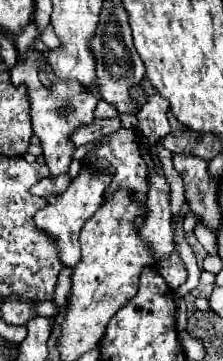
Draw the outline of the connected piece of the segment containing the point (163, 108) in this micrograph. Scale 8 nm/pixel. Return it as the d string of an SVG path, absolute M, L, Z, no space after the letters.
M144 79L146 91L150 91L150 101L138 111L138 131L144 135L148 143L160 141L160 137L170 133L170 123L168 123L168 103L160 99L154 87L150 87L150 81Z

